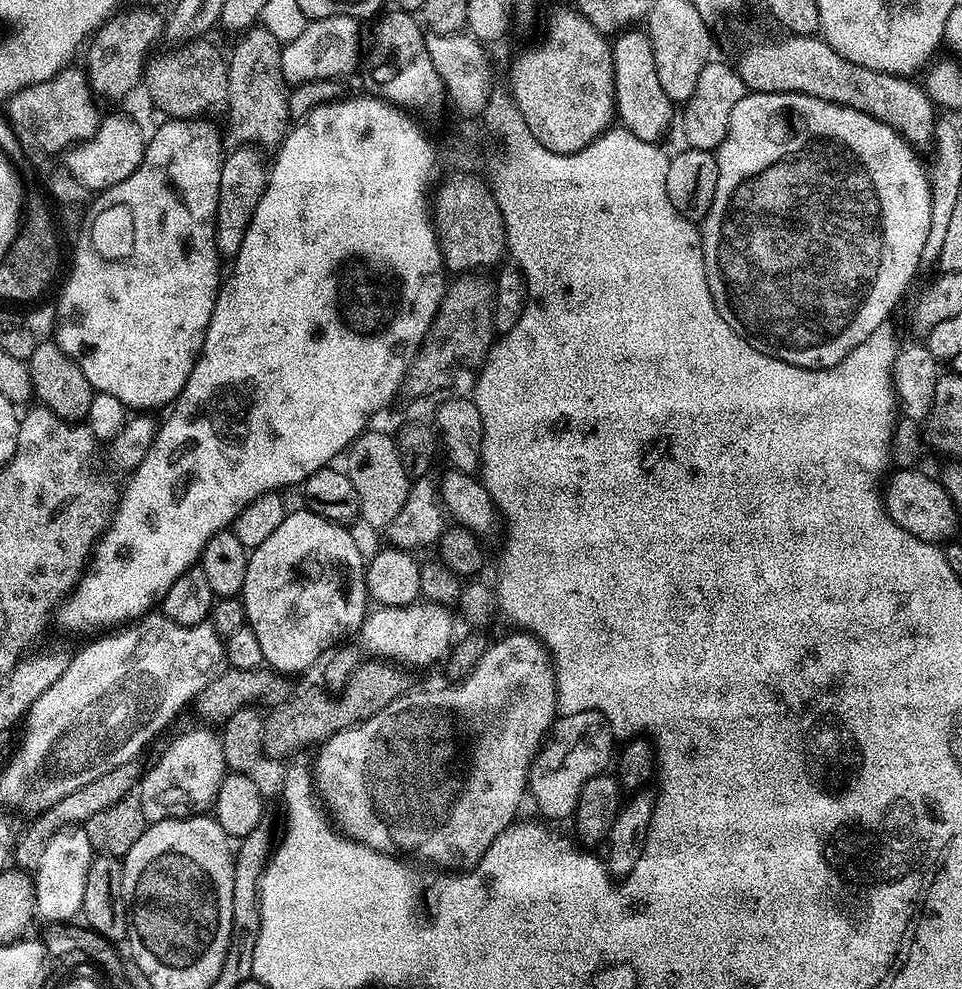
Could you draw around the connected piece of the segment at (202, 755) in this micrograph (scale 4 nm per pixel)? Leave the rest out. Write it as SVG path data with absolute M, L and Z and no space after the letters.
M194 728L174 737L168 749L157 758L156 765L141 775L138 799L142 814L149 822L203 816L215 805L226 769L219 735L211 729L205 729Z

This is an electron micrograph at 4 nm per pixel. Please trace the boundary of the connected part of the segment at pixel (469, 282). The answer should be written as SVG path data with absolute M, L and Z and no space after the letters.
M482 272L461 273L453 277L445 287L441 299L443 311L430 332L426 348L413 364L410 376L402 383L402 392L410 398L427 397L444 384L453 387L457 378L466 376L470 369L481 367L487 359L496 331L493 326L493 310L496 307L495 281Z

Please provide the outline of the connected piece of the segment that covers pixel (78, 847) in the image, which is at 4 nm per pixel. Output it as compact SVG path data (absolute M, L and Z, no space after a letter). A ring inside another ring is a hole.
M61 830L50 838L42 862L34 869L36 916L44 922L72 922L81 915L82 893L86 890L86 870L93 858L90 838L83 830ZM76 916L76 918L75 918Z

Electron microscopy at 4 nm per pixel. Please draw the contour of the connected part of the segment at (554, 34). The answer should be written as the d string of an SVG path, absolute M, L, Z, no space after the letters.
M575 11L558 13L548 28L548 37L537 46L536 52L524 52L517 58L512 68L512 96L516 99L515 111L522 114L526 126L530 126L530 134L546 150L570 154L590 146L617 119L612 44Z

